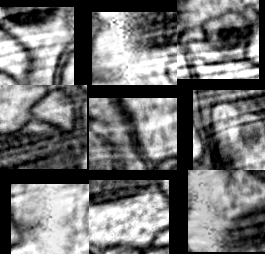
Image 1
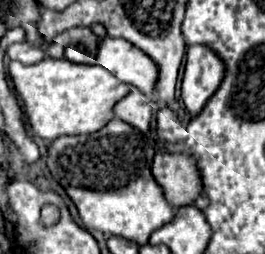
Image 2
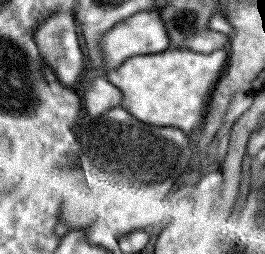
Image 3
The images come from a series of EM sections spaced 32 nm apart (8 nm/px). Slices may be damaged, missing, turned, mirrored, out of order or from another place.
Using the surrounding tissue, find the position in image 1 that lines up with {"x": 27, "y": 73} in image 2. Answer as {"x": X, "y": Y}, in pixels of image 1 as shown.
{"x": 210, "y": 70}

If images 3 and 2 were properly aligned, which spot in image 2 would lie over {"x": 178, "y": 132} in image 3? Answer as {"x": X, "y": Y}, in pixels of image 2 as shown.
{"x": 59, "y": 140}

